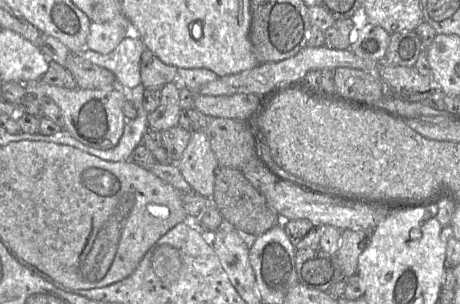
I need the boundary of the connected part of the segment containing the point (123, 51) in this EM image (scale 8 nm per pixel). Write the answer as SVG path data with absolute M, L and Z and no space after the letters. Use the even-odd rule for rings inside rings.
M129 32L108 54L100 54L88 48L81 54L91 63L111 71L117 87L129 91L141 84L140 61L145 49L142 40L135 33Z

